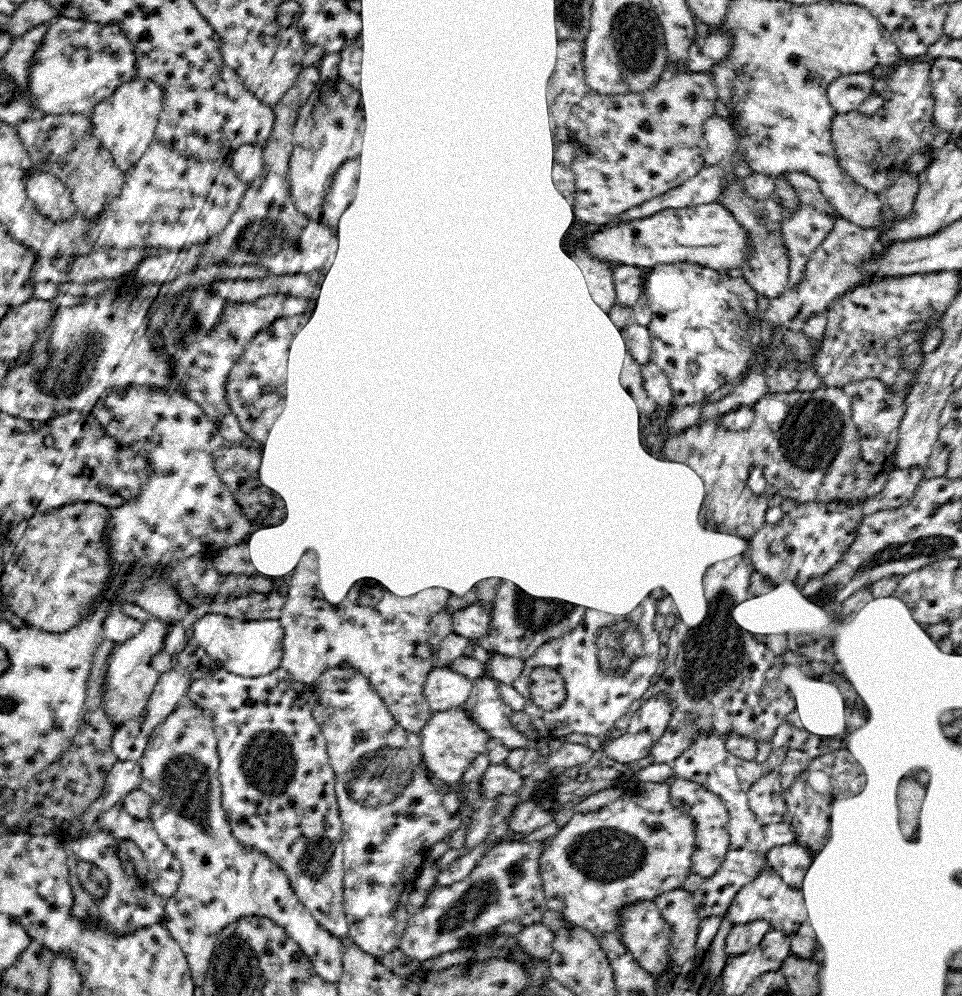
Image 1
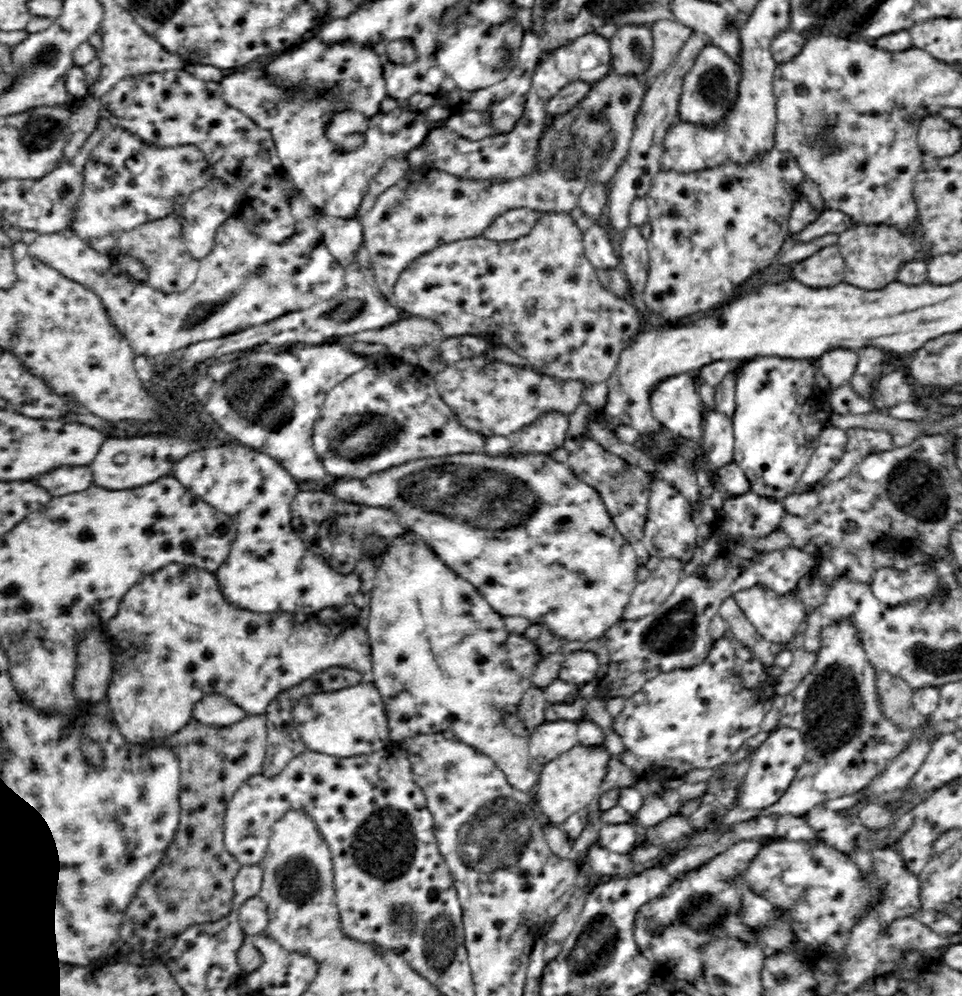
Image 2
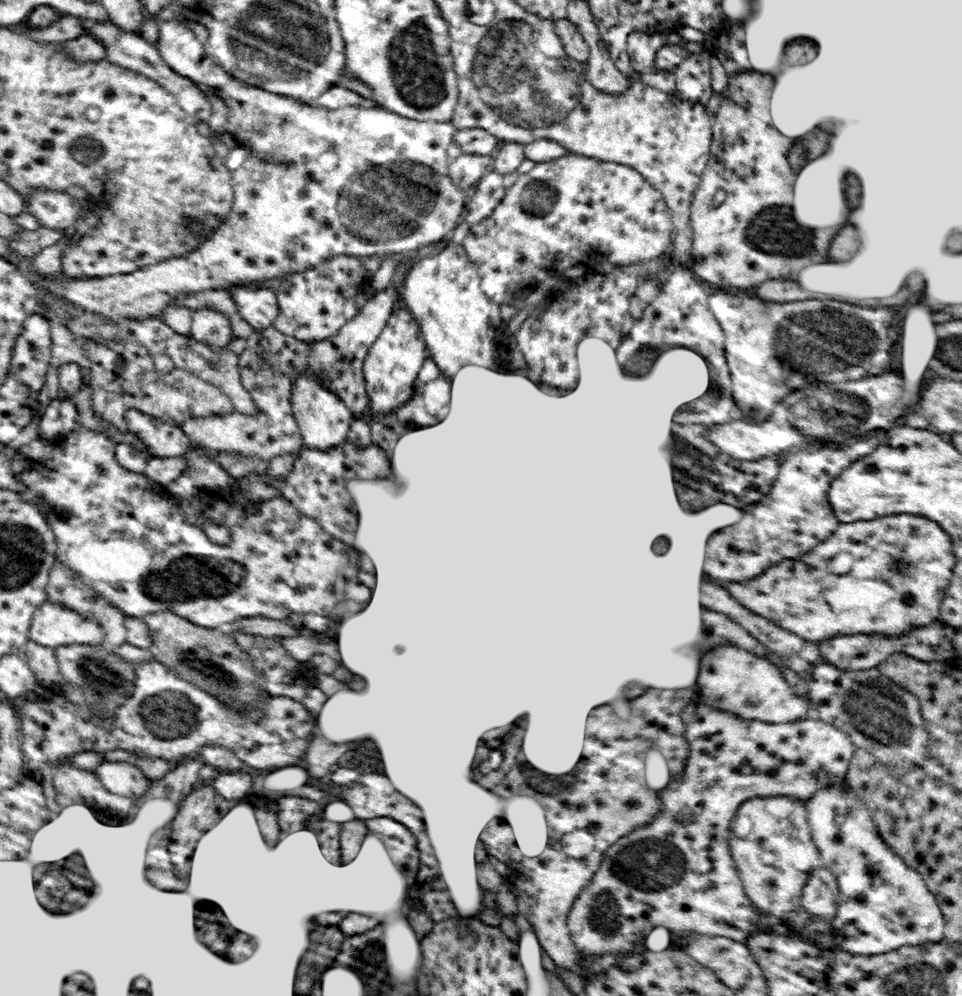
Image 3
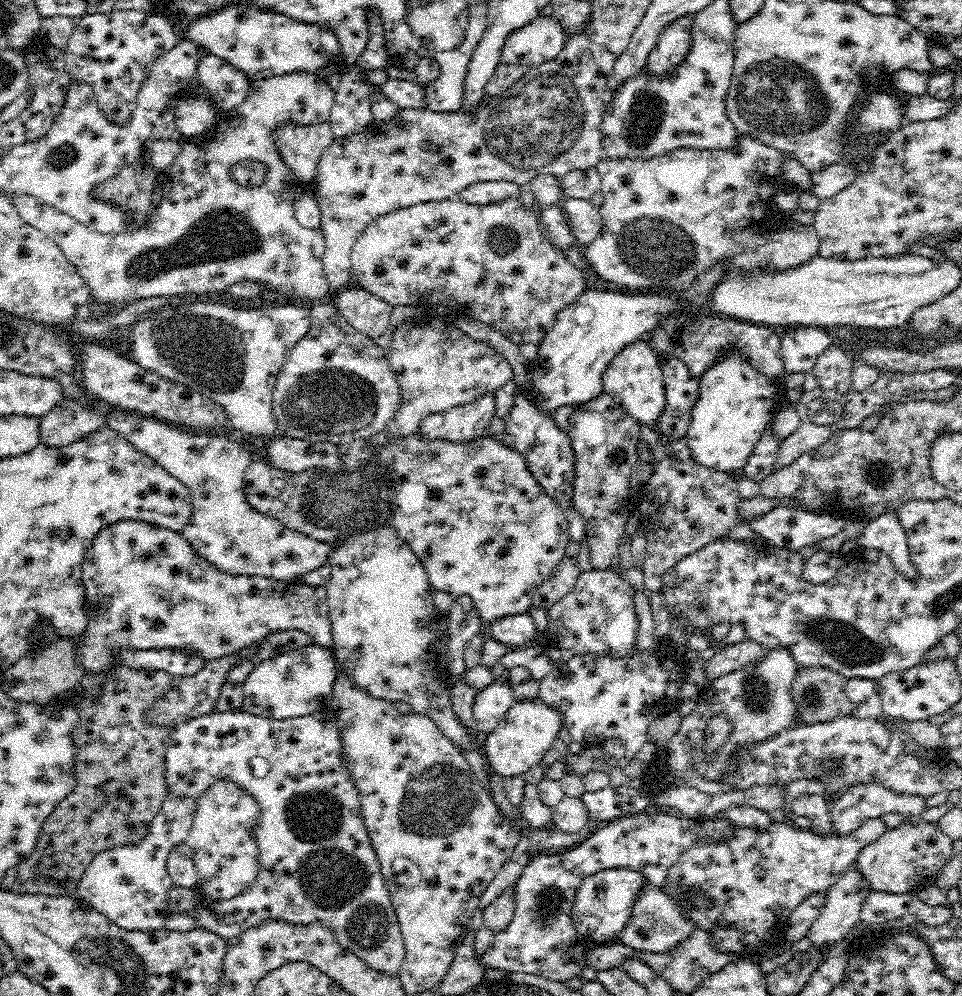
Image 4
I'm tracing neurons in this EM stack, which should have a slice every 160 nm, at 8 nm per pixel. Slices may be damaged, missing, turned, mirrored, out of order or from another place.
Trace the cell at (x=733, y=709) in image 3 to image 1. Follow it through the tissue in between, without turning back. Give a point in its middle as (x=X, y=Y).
(x=250, y=648)

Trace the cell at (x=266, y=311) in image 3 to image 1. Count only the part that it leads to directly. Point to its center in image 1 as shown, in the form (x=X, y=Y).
(x=767, y=273)

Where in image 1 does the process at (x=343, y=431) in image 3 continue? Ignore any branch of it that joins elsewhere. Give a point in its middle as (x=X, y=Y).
(x=705, y=320)

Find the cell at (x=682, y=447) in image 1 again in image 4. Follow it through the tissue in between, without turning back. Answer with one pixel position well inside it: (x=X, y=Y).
(x=878, y=471)

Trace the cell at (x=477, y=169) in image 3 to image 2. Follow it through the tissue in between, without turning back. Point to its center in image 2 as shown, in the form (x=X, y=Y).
(x=634, y=255)

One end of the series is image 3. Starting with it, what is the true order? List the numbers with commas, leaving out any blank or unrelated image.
3, 4, 2, 1

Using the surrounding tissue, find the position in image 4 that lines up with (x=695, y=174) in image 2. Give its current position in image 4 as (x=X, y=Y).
(x=653, y=144)

